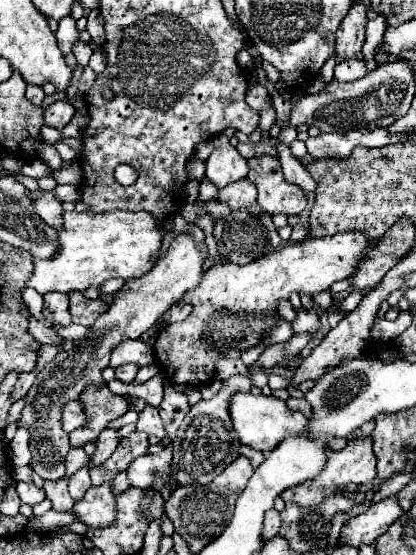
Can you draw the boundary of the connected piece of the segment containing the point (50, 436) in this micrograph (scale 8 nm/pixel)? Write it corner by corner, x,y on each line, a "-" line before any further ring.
178,234
166,252
164,258
142,278
126,282
112,298
110,308
100,314
100,318
94,322
94,326
88,328
88,336
82,340
76,340
76,346
60,358
54,358
40,370
36,376
36,382
32,384
32,390
28,390
26,406
22,410
22,416
18,420
20,428
26,428
30,432
30,452
32,452
32,470
40,474
44,480
58,480
64,476
64,458
70,450
68,434
62,430
60,414
64,404
70,400
80,400
80,394
88,386
102,386
102,370
108,368
112,346
118,346
124,340
136,340
144,332
148,332
158,318
174,304
178,302
186,290
198,286
202,278
202,258
200,250
196,248
192,236

